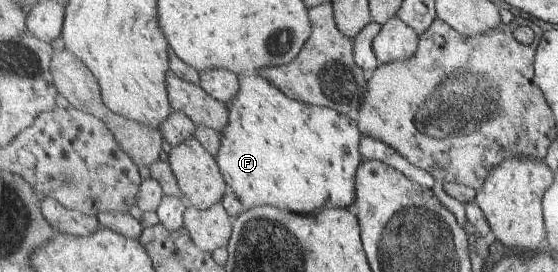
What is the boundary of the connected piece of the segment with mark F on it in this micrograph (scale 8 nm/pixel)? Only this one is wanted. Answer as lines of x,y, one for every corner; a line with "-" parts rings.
241,73
239,75
239,82
240,91
238,95
228,103
230,112
229,122
221,131
221,148
216,158
227,184
239,195
246,209
256,206
273,205
274,207
278,207
278,209
284,209
284,211
308,215
319,212
324,208
332,209
354,206
356,197
356,174
360,164
364,162
359,150
364,135
359,128
356,115
341,114
335,109
317,106
290,97
280,88
277,88
267,77
264,77
262,73

